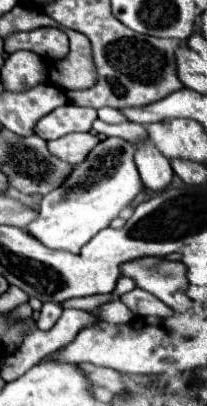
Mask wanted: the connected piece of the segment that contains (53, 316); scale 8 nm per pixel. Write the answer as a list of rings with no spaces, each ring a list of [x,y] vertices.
[[[55,302],[43,304],[43,310],[41,310],[41,316],[39,316],[39,322],[37,322],[39,330],[51,330],[55,326],[55,322],[59,320],[61,312],[63,312],[63,308]]]

